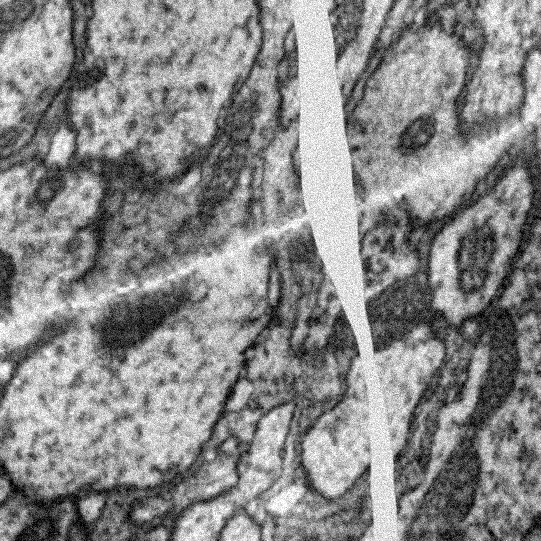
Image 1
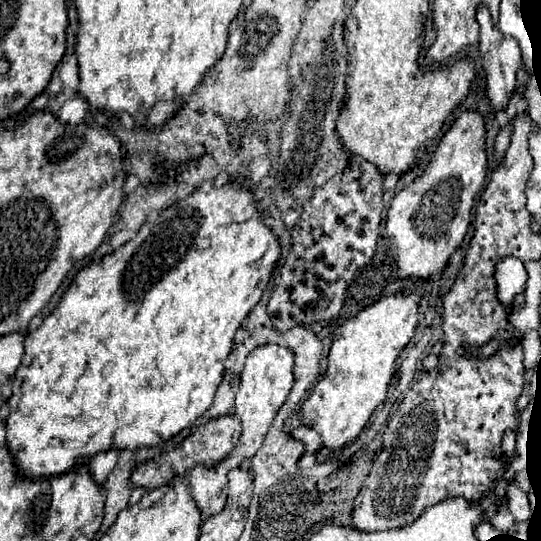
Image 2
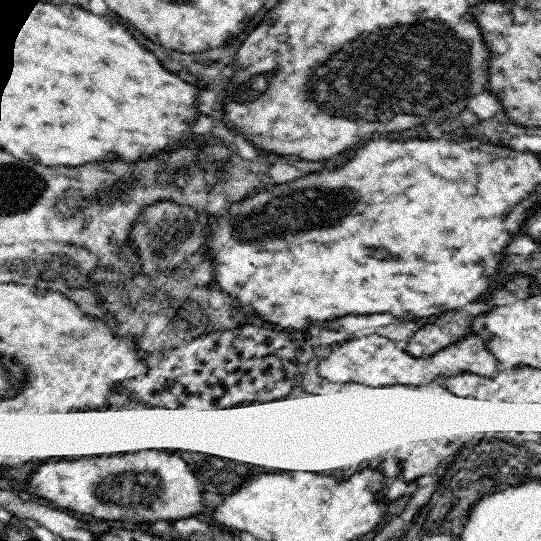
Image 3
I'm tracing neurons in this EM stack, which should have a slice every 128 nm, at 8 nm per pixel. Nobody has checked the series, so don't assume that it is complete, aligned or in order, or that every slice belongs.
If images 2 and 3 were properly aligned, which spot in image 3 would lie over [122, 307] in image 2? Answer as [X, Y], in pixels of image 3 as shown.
[397, 197]

